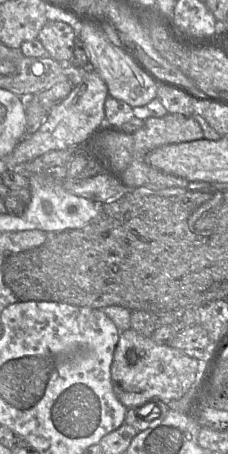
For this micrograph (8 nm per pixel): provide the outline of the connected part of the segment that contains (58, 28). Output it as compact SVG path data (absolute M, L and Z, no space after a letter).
M48 21L38 34L47 56L62 63L71 64L74 55L75 32L61 21Z

